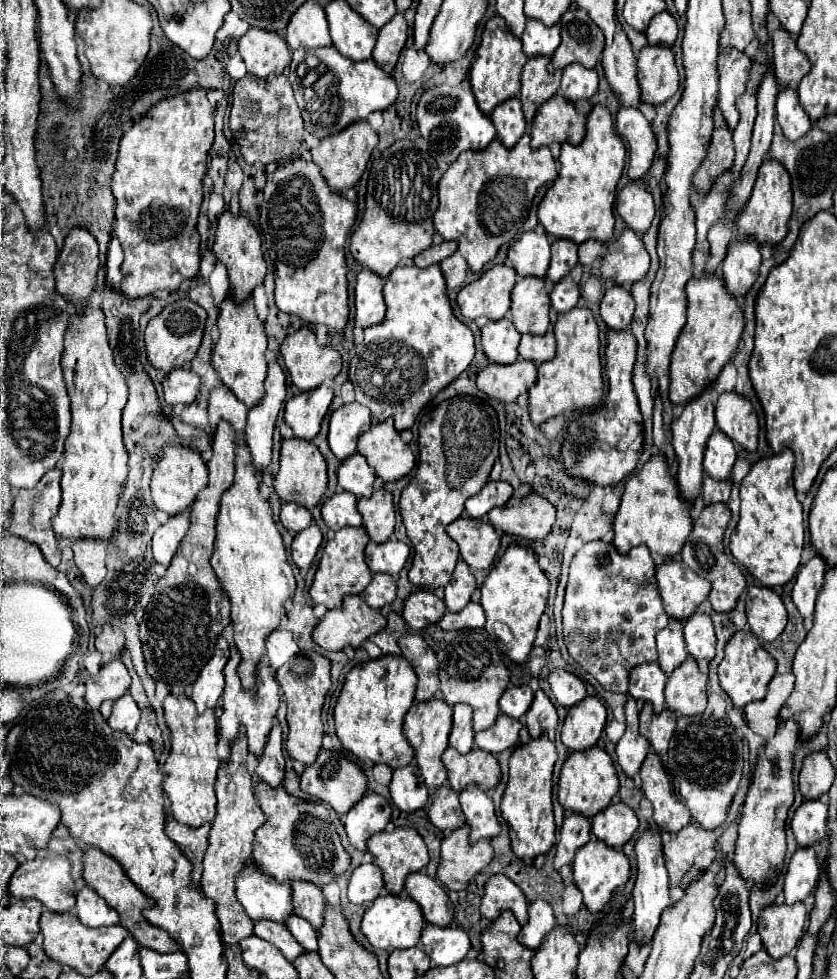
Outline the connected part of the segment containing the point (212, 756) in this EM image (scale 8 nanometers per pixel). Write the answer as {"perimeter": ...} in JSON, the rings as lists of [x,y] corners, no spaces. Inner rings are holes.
{"perimeter":[[[168,695],[164,699],[164,715],[166,725],[172,733],[172,751],[166,759],[162,773],[162,789],[172,801],[172,815],[176,821],[188,827],[202,827],[204,823],[212,821],[216,815],[216,771],[220,767],[220,759],[216,755],[218,743],[218,727],[214,709],[206,709],[204,713],[196,713],[196,705],[186,695]]]}

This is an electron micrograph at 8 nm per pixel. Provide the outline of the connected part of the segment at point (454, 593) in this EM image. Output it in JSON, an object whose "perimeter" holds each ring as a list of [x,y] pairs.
{"perimeter":[[[460,559],[452,573],[452,581],[444,587],[444,603],[446,603],[448,611],[464,609],[468,605],[474,589],[476,589],[476,579],[470,573],[468,565]]]}

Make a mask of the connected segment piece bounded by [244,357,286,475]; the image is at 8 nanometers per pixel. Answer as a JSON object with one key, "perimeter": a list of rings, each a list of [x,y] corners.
{"perimeter":[[[268,357],[268,377],[266,395],[258,405],[248,411],[246,421],[246,447],[252,455],[252,465],[256,473],[262,475],[272,461],[272,433],[276,425],[278,411],[286,399],[286,379],[274,357]]]}

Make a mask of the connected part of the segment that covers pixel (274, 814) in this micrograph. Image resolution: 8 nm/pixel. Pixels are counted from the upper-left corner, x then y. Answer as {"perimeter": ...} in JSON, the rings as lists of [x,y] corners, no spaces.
{"perimeter":[[[274,725],[270,735],[268,735],[268,743],[266,743],[266,749],[264,749],[260,761],[258,761],[256,773],[258,773],[258,777],[264,783],[260,783],[254,793],[256,793],[260,809],[266,815],[266,823],[260,829],[256,829],[256,841],[258,841],[256,847],[254,847],[254,861],[256,861],[256,865],[266,875],[274,877],[280,883],[288,883],[288,885],[292,885],[294,881],[308,881],[308,883],[314,883],[316,887],[324,887],[326,883],[330,883],[338,875],[342,875],[350,867],[350,855],[348,855],[348,851],[340,843],[340,835],[338,835],[338,831],[336,831],[336,827],[334,827],[334,823],[330,819],[328,809],[322,803],[300,801],[300,799],[292,797],[290,793],[286,793],[284,787],[280,787],[282,781],[284,781],[284,755],[282,755],[282,735],[280,735],[280,727],[278,725]]]}

